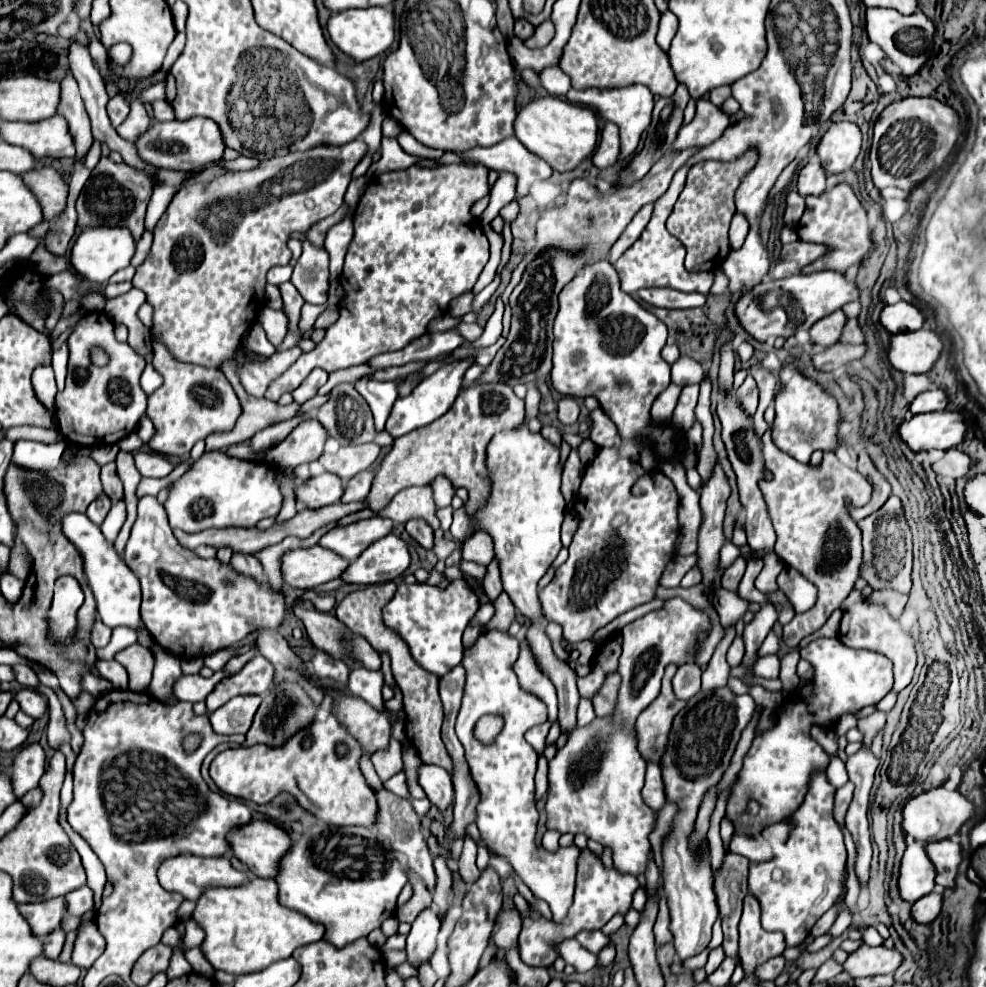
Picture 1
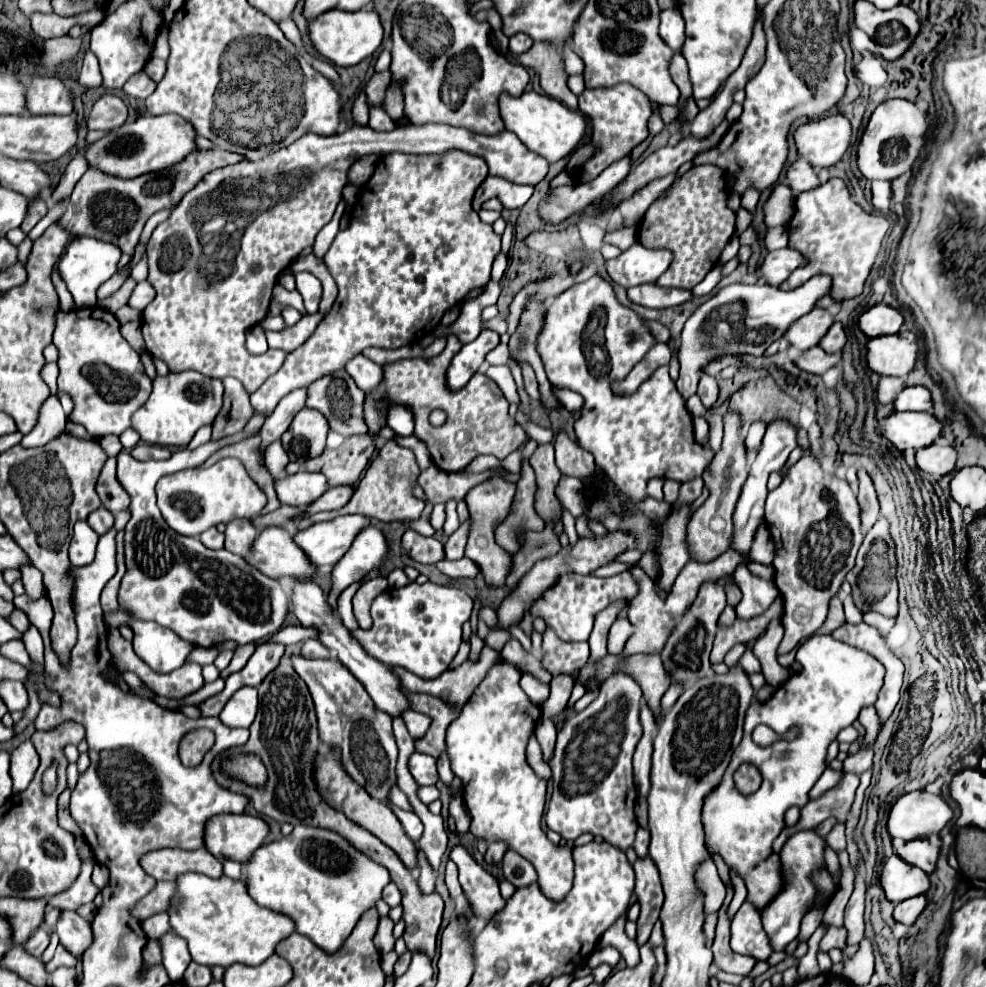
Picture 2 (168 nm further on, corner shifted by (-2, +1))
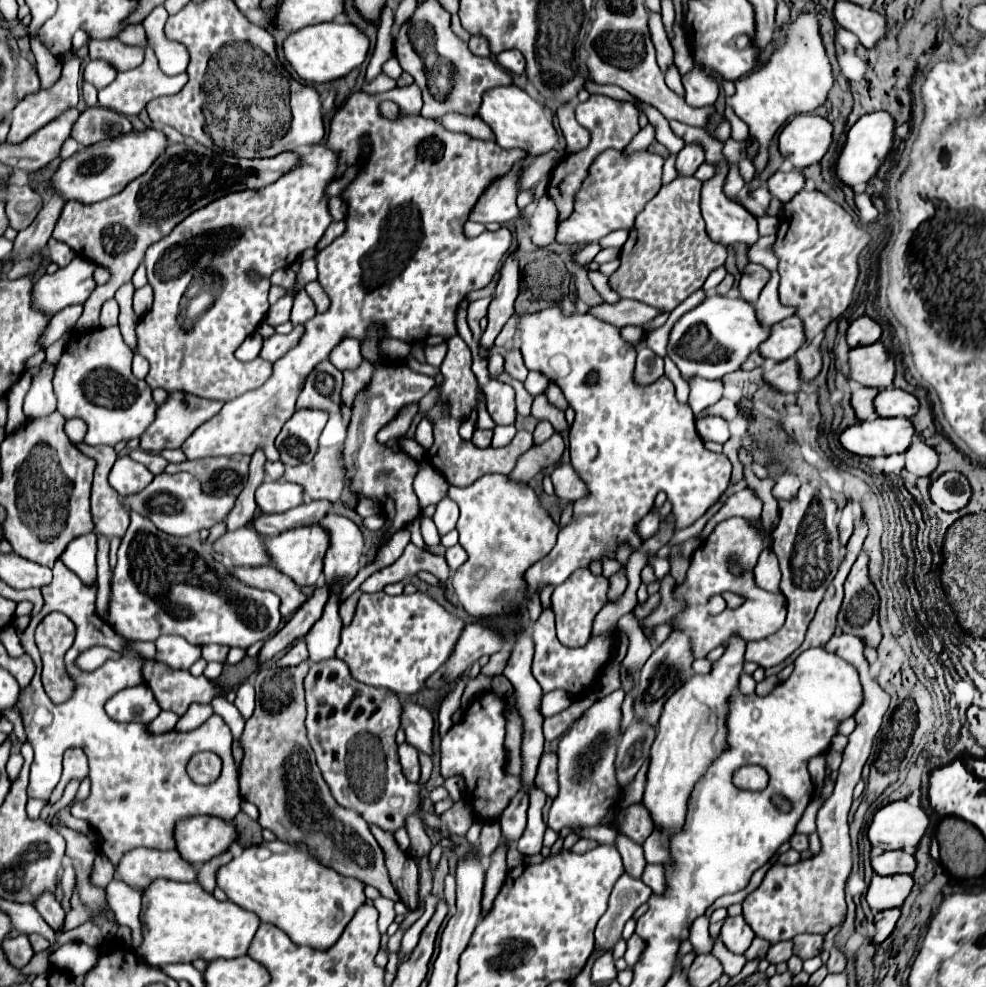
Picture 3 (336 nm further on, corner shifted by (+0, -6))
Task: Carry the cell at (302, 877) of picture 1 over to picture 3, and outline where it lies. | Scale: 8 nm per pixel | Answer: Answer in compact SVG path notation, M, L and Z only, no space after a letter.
M262 841L258 845L242 849L242 853L238 857L234 857L230 863L222 865L216 871L216 887L220 887L226 893L226 897L232 903L236 903L238 907L258 915L260 921L272 923L272 925L280 927L282 931L286 931L288 937L296 945L312 947L318 951L324 951L326 947L330 947L332 943L338 941L344 927L354 917L356 909L366 901L364 885L358 879L344 877L344 875L336 873L334 869L320 865L306 851L306 847L292 847L282 841L272 841L272 843Z

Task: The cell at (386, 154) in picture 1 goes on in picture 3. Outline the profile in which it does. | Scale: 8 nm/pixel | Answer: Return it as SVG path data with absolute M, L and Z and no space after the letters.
M380 73L374 81L364 83L362 85L362 91L366 91L366 93L384 93L384 91L388 91L392 87L396 87L396 81L392 77L388 77L388 75Z

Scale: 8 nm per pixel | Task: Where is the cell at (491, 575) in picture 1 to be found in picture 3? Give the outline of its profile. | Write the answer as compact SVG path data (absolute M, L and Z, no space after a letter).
M459 679L455 682L453 687L449 689L446 696L441 702L438 712L439 733L443 737L452 727L452 715L460 707L460 700L465 689L465 682Z

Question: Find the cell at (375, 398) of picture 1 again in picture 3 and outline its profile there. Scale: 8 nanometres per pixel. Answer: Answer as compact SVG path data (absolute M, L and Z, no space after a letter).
M342 339L334 351L330 351L328 361L338 367L340 371L344 369L356 369L362 363L360 355L360 341L358 339Z

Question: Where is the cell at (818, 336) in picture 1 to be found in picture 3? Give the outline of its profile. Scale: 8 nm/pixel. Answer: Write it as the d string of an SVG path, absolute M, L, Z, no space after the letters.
M786 317L770 327L770 339L762 341L758 351L764 359L784 361L804 345L804 329L798 317Z

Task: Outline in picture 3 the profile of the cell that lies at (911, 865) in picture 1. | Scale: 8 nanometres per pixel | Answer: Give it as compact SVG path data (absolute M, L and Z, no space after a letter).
M874 875L866 893L866 901L872 911L900 907L908 897L912 885L914 881L910 875L890 875L890 877Z

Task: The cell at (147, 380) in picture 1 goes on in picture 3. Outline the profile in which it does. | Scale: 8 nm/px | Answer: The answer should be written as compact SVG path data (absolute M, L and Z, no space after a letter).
M134 355L132 373L134 373L138 379L144 379L144 377L148 375L148 361L146 361L142 355Z

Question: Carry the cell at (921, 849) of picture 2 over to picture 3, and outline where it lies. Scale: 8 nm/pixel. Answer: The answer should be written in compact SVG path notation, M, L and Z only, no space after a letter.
M886 851L880 857L872 857L872 871L876 875L896 875L896 873L912 873L916 867L914 855L904 851Z

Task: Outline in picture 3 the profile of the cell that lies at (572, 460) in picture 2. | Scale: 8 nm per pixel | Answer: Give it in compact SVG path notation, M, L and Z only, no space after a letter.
M558 465L552 473L552 483L554 483L554 493L558 499L576 501L582 495L586 495L586 485L580 481L572 465Z

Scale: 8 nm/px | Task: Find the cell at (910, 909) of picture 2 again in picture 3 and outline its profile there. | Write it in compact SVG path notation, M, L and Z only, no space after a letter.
M886 909L886 911L880 911L874 915L876 933L872 937L872 945L880 945L892 933L898 917L900 917L900 909Z

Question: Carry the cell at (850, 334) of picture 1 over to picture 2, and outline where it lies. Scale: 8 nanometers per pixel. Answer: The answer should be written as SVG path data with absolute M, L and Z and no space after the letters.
M834 322L832 328L828 330L828 334L820 340L820 346L826 352L840 352L846 344L846 334L844 334L844 326L840 322Z

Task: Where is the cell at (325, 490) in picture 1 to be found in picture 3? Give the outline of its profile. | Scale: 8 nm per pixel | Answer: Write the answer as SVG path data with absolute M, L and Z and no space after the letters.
M270 481L262 483L254 497L262 513L284 513L302 503L302 487L286 481Z

